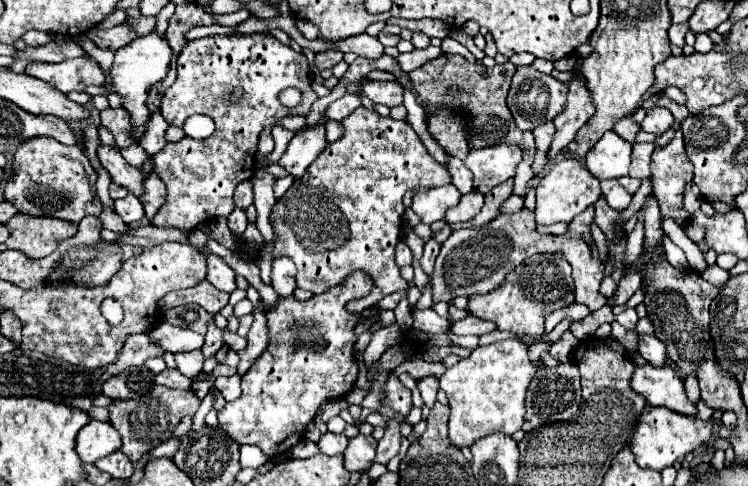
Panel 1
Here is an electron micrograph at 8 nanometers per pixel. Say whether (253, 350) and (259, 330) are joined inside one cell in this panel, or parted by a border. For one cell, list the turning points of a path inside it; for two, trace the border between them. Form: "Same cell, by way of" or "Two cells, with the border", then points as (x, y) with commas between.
Same cell, by way of (260, 341)

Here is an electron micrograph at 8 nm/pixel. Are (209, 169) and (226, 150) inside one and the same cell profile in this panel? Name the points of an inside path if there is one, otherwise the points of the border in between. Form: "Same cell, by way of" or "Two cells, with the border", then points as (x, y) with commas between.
Same cell, by way of (206, 163)

